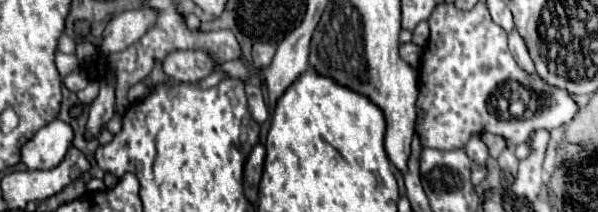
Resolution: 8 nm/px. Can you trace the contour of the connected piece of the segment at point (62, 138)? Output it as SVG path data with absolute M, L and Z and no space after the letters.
M54 119L22 145L20 159L28 169L56 167L64 159L72 137L72 127L60 119Z

